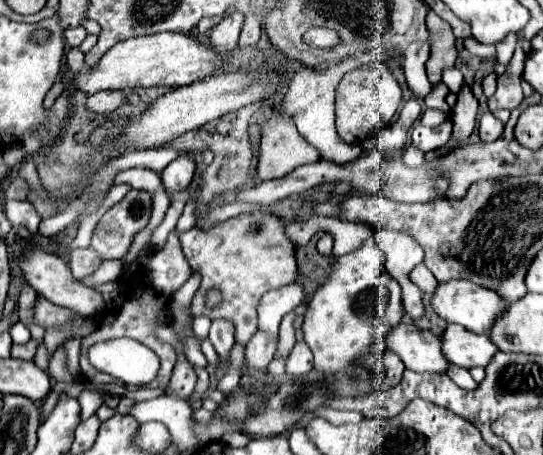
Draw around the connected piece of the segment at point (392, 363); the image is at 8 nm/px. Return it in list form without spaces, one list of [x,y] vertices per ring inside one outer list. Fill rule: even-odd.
[[[387,352],[383,362],[385,362],[385,368],[387,368],[387,378],[385,378],[385,382],[381,382],[381,384],[383,384],[383,388],[385,388],[385,386],[399,384],[399,382],[401,382],[401,372],[405,370],[405,366],[403,366],[401,358],[399,358],[399,356],[395,356],[395,352]]]

